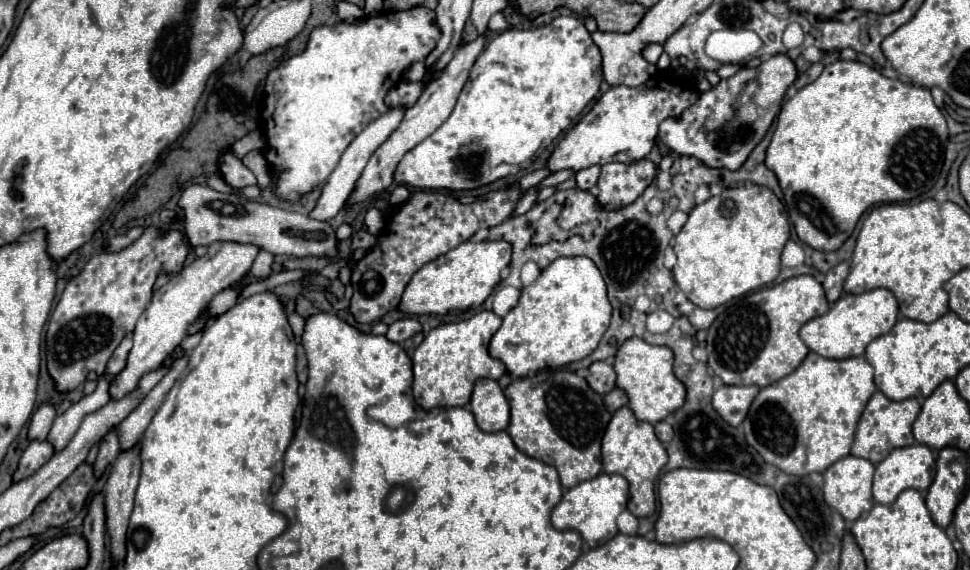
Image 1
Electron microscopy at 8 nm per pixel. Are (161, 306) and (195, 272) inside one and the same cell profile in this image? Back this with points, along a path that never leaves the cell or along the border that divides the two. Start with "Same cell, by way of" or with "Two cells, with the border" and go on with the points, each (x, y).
Same cell, by way of (181, 290)

